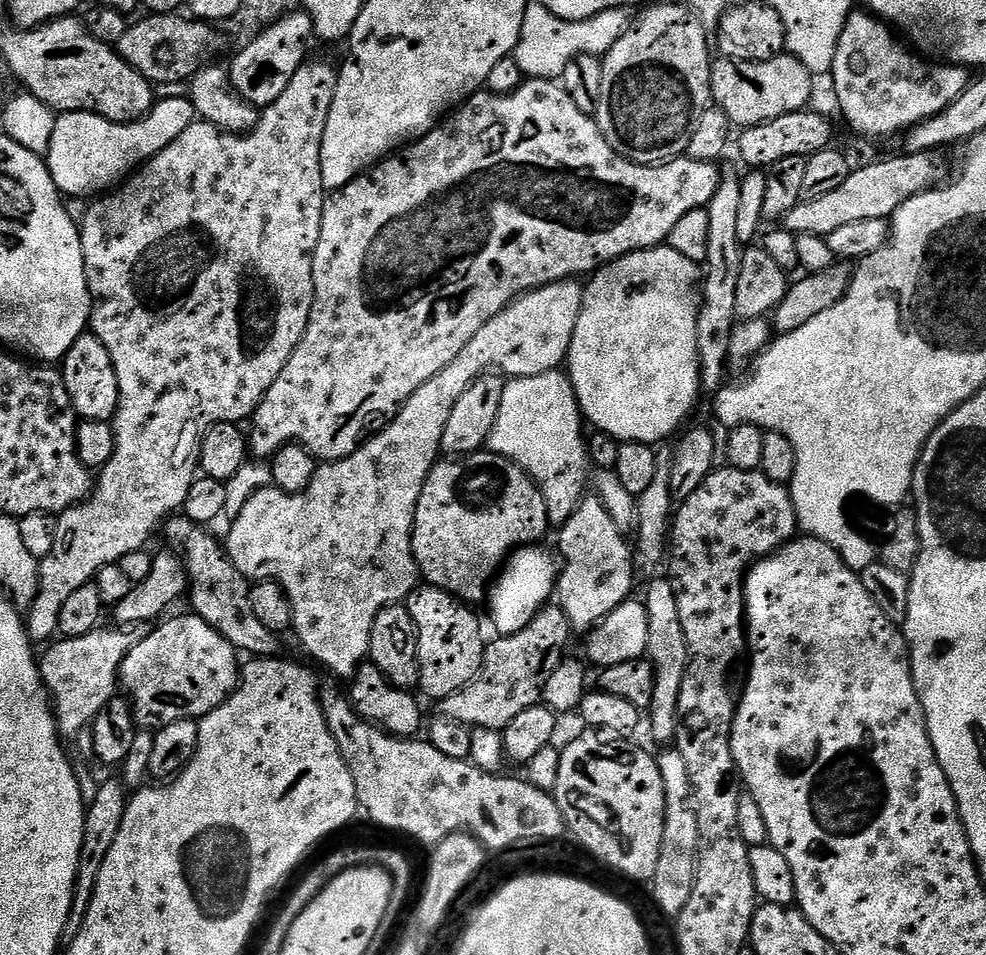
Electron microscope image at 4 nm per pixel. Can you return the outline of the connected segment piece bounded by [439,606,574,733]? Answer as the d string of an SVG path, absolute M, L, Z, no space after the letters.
M545 606L522 630L509 636L497 635L496 641L484 649L482 666L478 674L454 694L439 701L439 715L443 719L463 724L471 730L485 727L488 732L506 729L518 714L539 705L544 699L546 682L550 674L565 659L564 647L574 633L566 614L558 606Z

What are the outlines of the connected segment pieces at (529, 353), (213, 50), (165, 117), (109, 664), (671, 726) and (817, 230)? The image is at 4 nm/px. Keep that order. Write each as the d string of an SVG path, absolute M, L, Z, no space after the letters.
M576 278L556 280L553 284L544 284L540 288L534 288L531 292L517 296L512 303L507 304L494 318L490 318L490 322L486 322L486 326L482 326L482 330L478 330L478 334L474 334L474 338L470 338L470 342L466 342L466 346L462 346L462 354L458 354L458 358L454 358L454 362L450 362L450 366L446 366L446 370L438 370L438 374L434 374L434 378L430 378L430 382L422 382L422 386L418 386L418 390L414 390L414 394L410 394L408 401L400 407L400 413L379 432L369 435L361 443L360 448L354 450L354 454L350 454L341 460L321 463L317 467L310 486L306 486L306 490L302 490L298 494L284 492L275 486L259 488L248 499L246 506L242 506L242 514L238 514L231 521L232 529L228 532L228 540L226 539L226 551L232 565L249 582L276 580L284 587L292 603L292 628L294 633L296 632L297 638L300 639L301 646L326 671L333 672L336 676L345 676L345 678L355 676L361 664L369 659L370 634L374 630L374 618L378 618L380 611L389 608L391 604L404 604L408 599L408 595L418 587L418 569L416 559L412 553L414 514L418 506L418 498L422 494L422 486L437 460L441 459L440 443L442 442L442 434L446 430L446 422L449 420L454 406L458 403L458 398L462 398L462 394L466 394L466 390L470 390L470 386L478 377L491 373L493 370L499 370L508 378L557 371L568 359L570 342L574 338L574 330L578 326L578 318L584 305L584 288L580 283L581 281Z
M184 14L170 16L145 15L145 20L129 23L126 34L114 45L120 57L138 74L151 80L153 85L180 84L192 77L224 48L224 40L215 32L211 23L189 18Z
M187 95L172 96L169 100L157 99L143 120L134 120L130 124L115 124L113 120L95 116L92 112L61 112L56 117L54 134L46 153L48 173L54 178L56 191L65 197L88 198L93 194L107 193L153 156L166 150L182 130L197 120Z
M148 624L111 627L101 626L78 638L57 639L51 645L53 648L39 657L40 676L48 689L61 737L76 736L84 727L85 731L97 714L103 712L117 695L120 667L126 654L130 654L136 643L150 631Z
M671 579L656 580L648 588L648 593L642 596L642 602L650 618L650 642L646 653L656 672L656 686L650 715L652 715L652 736L660 746L668 746L676 739L678 730L678 704L682 694L684 671L688 669L688 647L682 630L682 622L678 622L678 602L676 590Z
M935 151L910 152L904 156L888 156L885 160L876 160L865 168L857 167L830 194L822 198L810 198L796 204L794 210L784 215L783 227L797 236L822 236L834 234L834 230L847 226L849 222L863 222L866 218L888 220L907 200L923 192L930 192L941 183L944 176L944 160Z

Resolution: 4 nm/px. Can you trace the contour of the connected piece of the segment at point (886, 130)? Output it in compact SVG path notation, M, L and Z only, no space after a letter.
M853 10L842 26L838 50L834 50L830 79L832 88L836 91L836 100L840 103L840 112L844 115L845 122L858 135L865 136L868 140L884 140L887 136L896 135L899 137L907 133L908 129L934 118L942 110L946 110L946 106L950 106L954 98L961 96L970 83L969 69L959 64L933 62L915 51L908 52L909 45L899 44L892 35L893 29L880 17L867 10Z

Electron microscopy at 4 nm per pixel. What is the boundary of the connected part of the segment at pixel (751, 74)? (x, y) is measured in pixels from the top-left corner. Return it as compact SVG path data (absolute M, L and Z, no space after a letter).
M781 54L769 60L746 62L716 58L712 61L712 99L737 129L782 118L782 114L802 112L809 107L814 74L791 54Z

